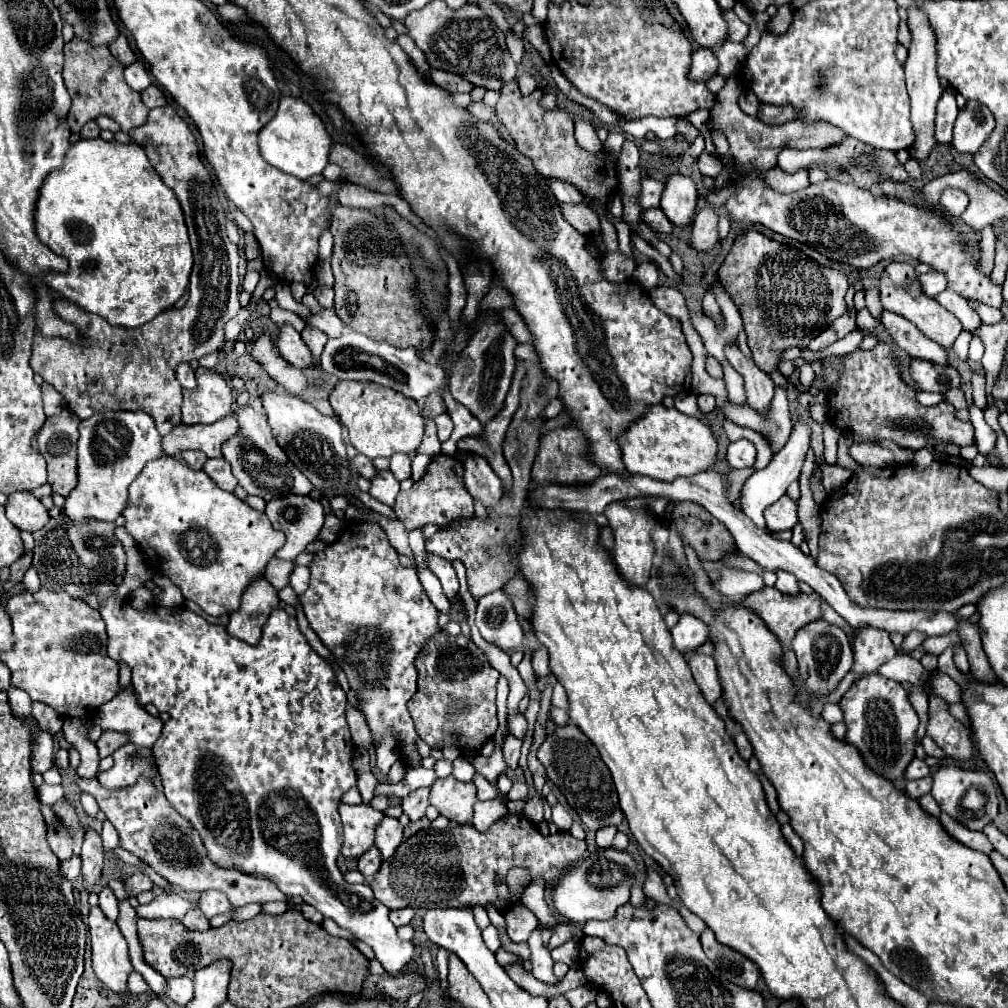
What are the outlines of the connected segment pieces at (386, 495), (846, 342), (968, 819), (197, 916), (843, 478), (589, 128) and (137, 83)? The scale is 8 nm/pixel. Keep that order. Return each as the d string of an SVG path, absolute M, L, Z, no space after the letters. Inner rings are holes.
M378 470L376 478L372 478L370 484L372 484L372 488L370 488L372 498L380 500L382 504L394 506L394 500L396 500L400 486L398 486L398 480L390 474L390 470Z
M855 329L848 333L844 338L826 348L820 349L818 352L810 352L808 348L802 348L802 358L804 358L804 360L817 360L832 355L840 356L848 354L858 349L863 339L863 333L859 329Z
M944 766L940 768L938 772L934 772L934 784L932 784L932 796L934 800L938 802L940 810L946 812L948 816L952 816L954 820L958 820L962 826L966 826L968 830L982 830L986 824L990 824L994 820L994 816L998 814L998 786L996 786L996 780L990 776L990 774L984 774L980 770L962 770L962 768L956 768L956 766ZM970 788L976 788L984 794L986 802L984 802L984 810L974 814L974 812L968 812L962 808L962 798L964 794L970 790Z
M194 908L194 910L190 910L182 920L182 926L184 928L188 928L188 930L208 930L210 928L210 922L204 918L204 914L198 910L198 908Z
M826 464L822 466L822 468L820 467L820 469L822 470L822 480L825 491L829 494L844 486L852 476L852 472L849 469L836 464Z
M576 118L574 124L576 124L576 140L578 140L578 144L584 150L588 150L590 154L602 154L604 148L602 148L602 142L598 140L598 136L596 136L594 126L590 122L582 120L582 118Z
M134 62L132 66L128 66L124 70L124 78L126 78L128 86L136 92L142 92L152 84L152 78L150 78L150 74L142 62Z

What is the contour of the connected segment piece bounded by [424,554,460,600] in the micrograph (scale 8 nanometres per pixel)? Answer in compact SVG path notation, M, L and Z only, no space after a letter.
M426 554L424 562L438 576L438 580L442 584L442 590L448 596L448 600L458 600L460 584L458 584L458 578L456 578L456 572L454 572L452 564L446 562L444 558L438 558L436 554Z

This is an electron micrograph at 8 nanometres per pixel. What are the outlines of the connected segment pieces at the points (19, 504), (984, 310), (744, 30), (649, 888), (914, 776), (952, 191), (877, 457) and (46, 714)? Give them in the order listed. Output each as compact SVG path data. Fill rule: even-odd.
M14 492L6 502L6 518L20 530L36 532L48 522L48 510L32 492Z
M970 302L970 306L978 312L978 316L982 318L984 324L996 324L1002 320L1002 312L998 308L990 308L990 306L978 304L978 302Z
M726 10L724 18L726 18L728 28L730 28L730 36L728 38L732 42L742 42L748 36L748 26L734 14L734 10Z
M646 868L646 880L644 880L644 894L648 898L654 898L660 904L672 904L672 900L666 894L666 886L660 878L658 872L654 872L652 868Z
M914 758L906 770L906 780L918 780L918 778L924 778L924 776L930 776L930 768L924 760L918 760Z
M946 188L940 196L940 206L950 214L950 216L960 216L966 206L968 206L968 194L958 190L958 188Z
M872 442L852 444L852 446L850 446L850 456L852 456L858 464L876 466L876 468L882 468L882 466L888 466L888 464L894 462L892 450L882 448L882 446L878 446L878 444L872 444Z
M32 702L32 714L42 730L56 734L62 729L64 718L56 714L52 706L46 706L42 702Z

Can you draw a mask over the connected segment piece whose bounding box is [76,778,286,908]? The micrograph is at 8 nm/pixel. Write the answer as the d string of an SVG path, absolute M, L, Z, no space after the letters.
M78 778L76 784L82 792L88 792L96 798L100 810L106 814L106 818L114 824L114 828L120 834L120 846L138 856L144 864L156 870L172 886L178 886L186 892L220 890L228 896L230 904L236 908L246 906L250 902L264 904L270 900L286 900L286 896L278 890L278 886L274 886L274 882L266 878L254 878L234 868L214 866L194 826L190 826L190 822L186 822L186 818L182 818L182 814L178 814L170 806L170 802L166 802L166 796L156 790L150 778L138 778L134 786L126 786L122 790L104 788L98 782L98 778Z

